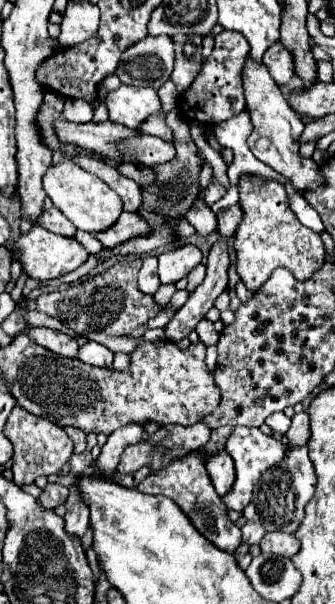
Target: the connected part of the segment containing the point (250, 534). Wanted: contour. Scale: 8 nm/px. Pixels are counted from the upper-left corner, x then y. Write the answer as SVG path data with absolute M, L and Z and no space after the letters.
M247 522L247 524L241 528L241 532L243 532L243 540L251 546L251 544L259 544L259 540L261 540L263 534L265 534L265 528L263 528L263 524Z

